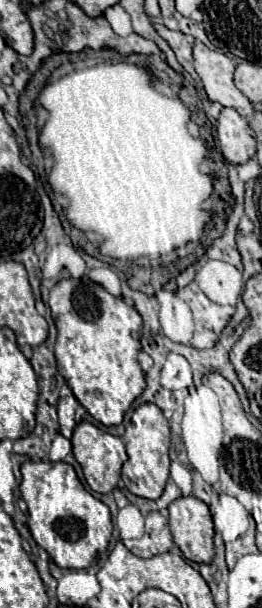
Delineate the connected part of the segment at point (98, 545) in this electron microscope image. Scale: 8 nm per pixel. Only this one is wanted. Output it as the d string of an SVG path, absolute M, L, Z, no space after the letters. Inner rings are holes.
M27 460L21 466L21 496L29 506L29 530L59 568L89 568L107 550L113 524L109 508L91 496L67 462Z

